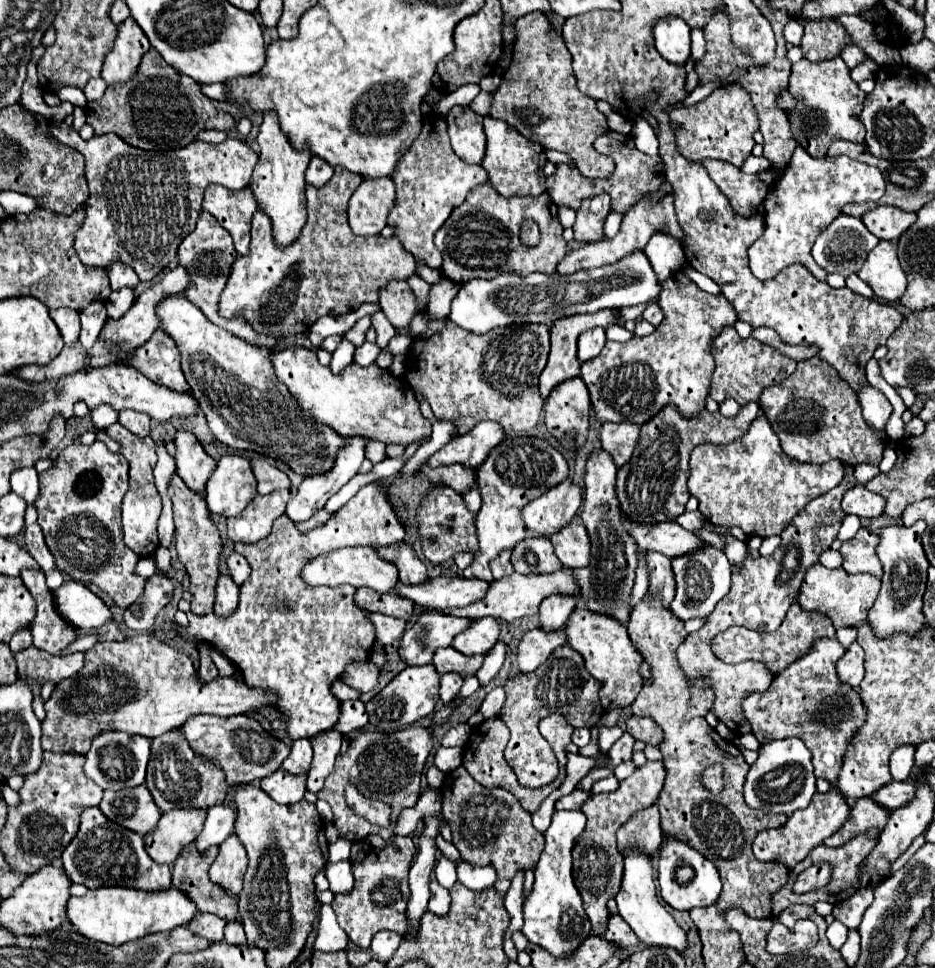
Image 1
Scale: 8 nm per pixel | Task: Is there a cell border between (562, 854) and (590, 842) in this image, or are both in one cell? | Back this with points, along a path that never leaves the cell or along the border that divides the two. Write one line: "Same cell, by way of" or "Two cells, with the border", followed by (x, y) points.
Two cells, with the border (581, 810), (586, 815), (587, 824), (581, 837), (578, 838), (573, 851), (573, 877), (582, 895), (586, 914), (590, 918), (592, 928)

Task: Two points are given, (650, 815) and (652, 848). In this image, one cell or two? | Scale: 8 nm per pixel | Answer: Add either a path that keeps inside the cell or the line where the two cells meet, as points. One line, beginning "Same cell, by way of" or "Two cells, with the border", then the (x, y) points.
Same cell, by way of (653, 832)

